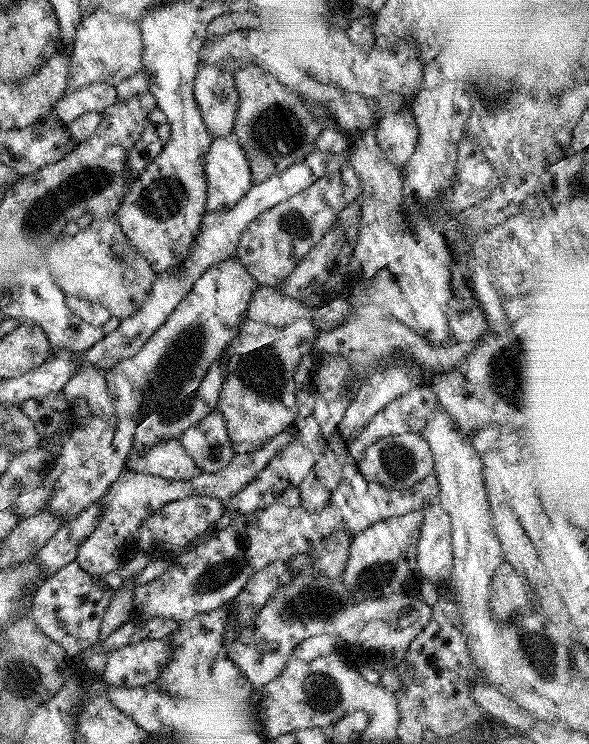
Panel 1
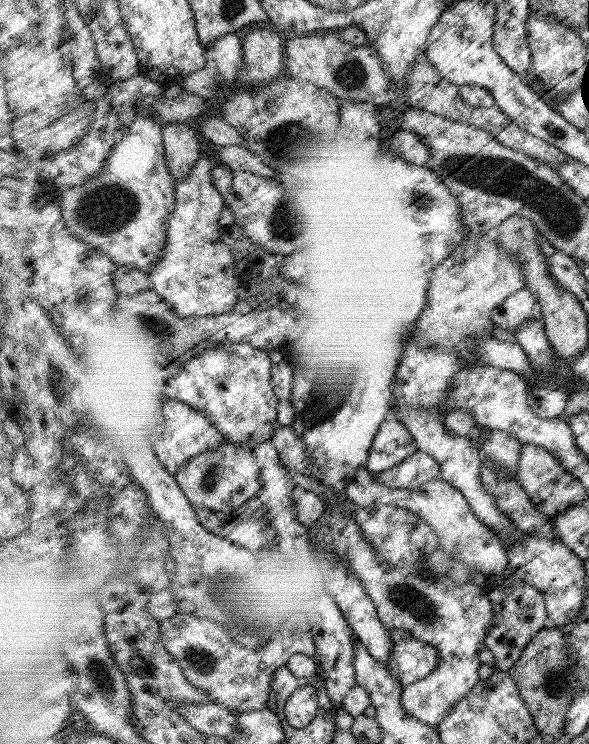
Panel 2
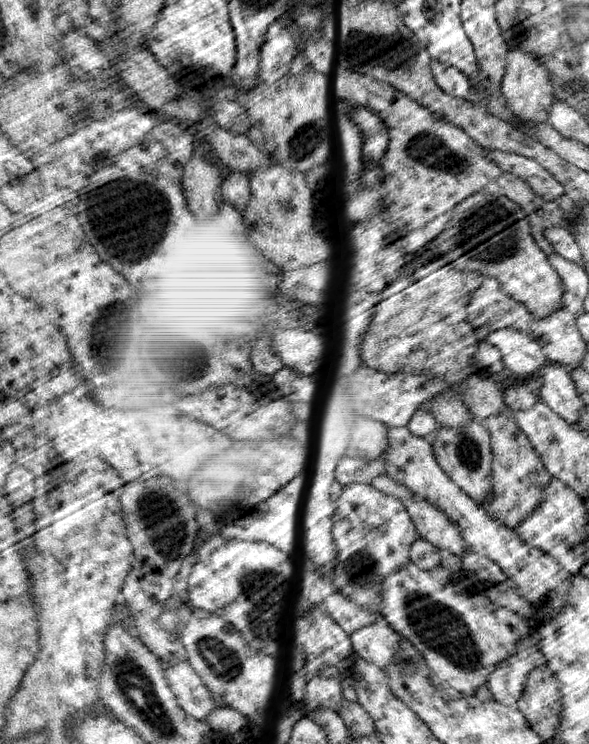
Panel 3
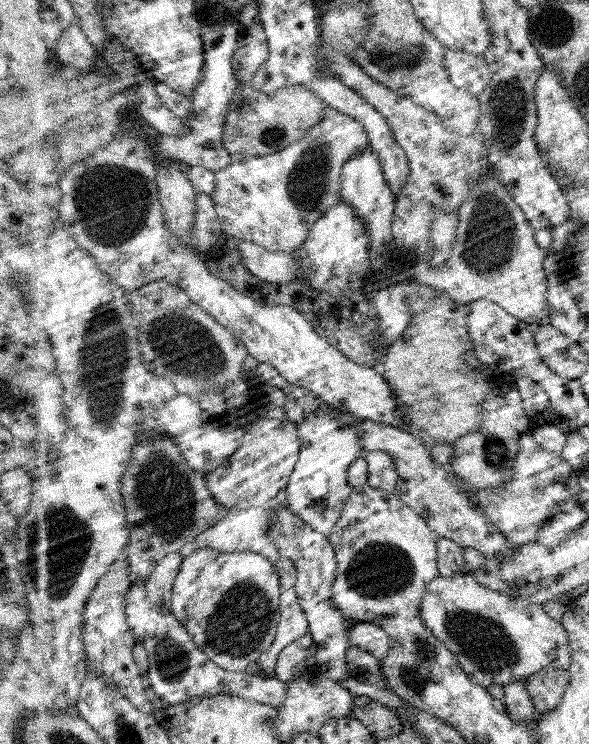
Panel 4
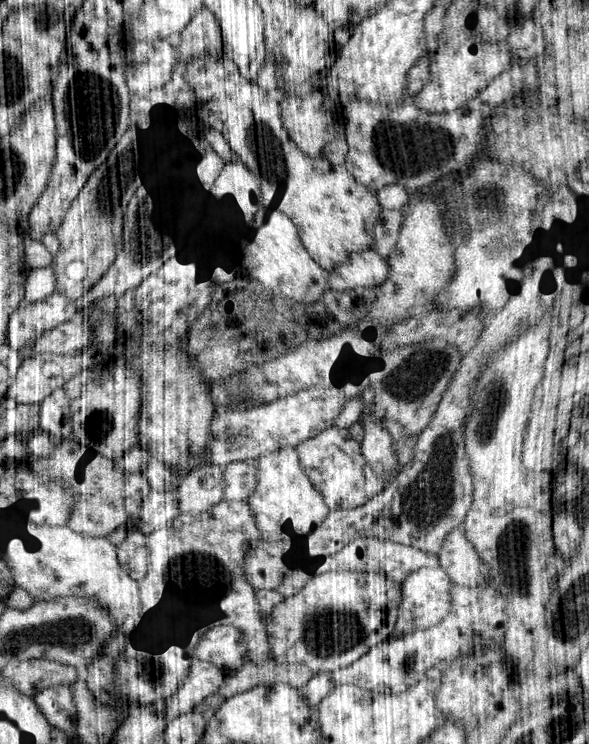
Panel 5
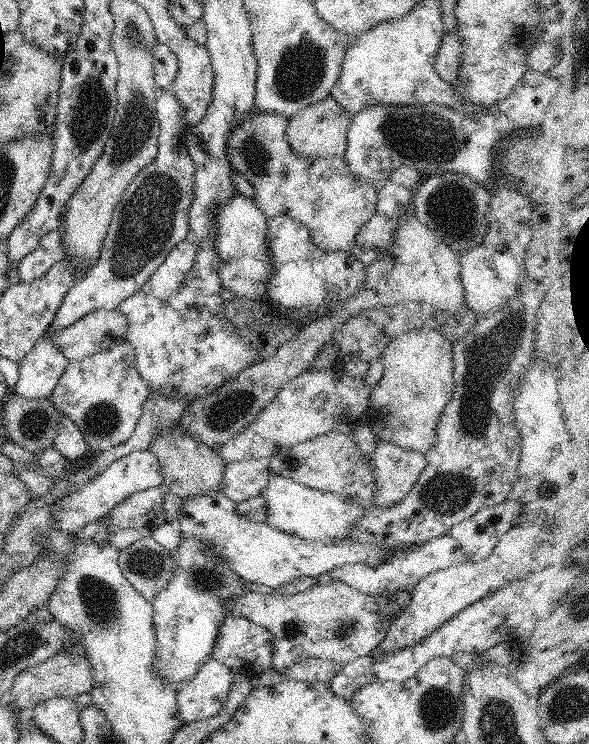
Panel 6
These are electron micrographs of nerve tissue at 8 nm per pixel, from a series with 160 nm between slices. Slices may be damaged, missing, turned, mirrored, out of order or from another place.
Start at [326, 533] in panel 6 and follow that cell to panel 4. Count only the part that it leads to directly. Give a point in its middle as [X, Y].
[328, 446]

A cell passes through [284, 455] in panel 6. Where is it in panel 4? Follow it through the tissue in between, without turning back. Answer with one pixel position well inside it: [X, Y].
[264, 465]

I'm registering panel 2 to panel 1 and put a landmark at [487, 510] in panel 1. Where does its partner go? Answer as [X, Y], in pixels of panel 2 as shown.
[111, 531]

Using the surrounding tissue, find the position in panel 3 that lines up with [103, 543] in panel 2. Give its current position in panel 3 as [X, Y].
[115, 534]

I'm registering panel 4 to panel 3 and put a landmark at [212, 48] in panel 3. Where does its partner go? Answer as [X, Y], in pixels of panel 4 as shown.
[174, 50]

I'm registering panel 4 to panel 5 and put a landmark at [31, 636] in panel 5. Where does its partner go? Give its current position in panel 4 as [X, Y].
[546, 656]

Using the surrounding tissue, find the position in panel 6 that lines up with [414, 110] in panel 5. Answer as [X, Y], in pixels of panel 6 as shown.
[427, 101]

